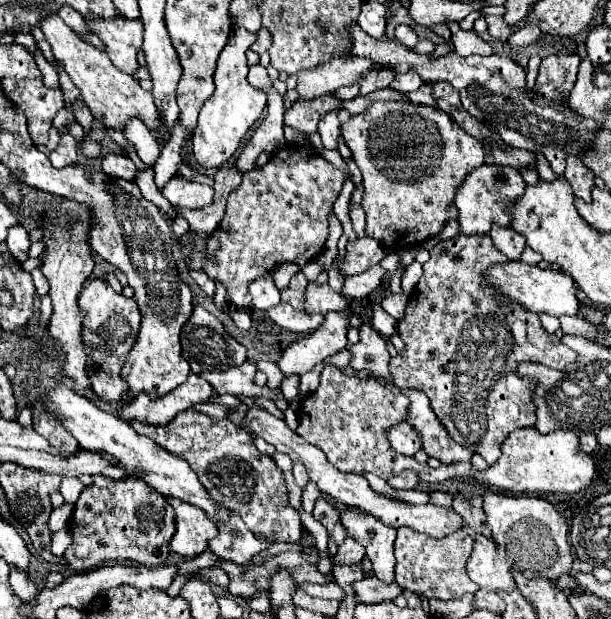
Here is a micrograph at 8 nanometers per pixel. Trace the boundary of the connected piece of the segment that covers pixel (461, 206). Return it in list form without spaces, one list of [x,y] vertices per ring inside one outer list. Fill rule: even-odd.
[[[481,165],[477,171],[467,175],[465,183],[459,187],[455,197],[455,207],[459,211],[459,235],[487,235],[493,225],[509,227],[511,217],[507,215],[509,205],[523,193],[525,181],[513,167],[501,167],[501,165]],[[499,175],[505,177],[505,183],[497,181]]]

